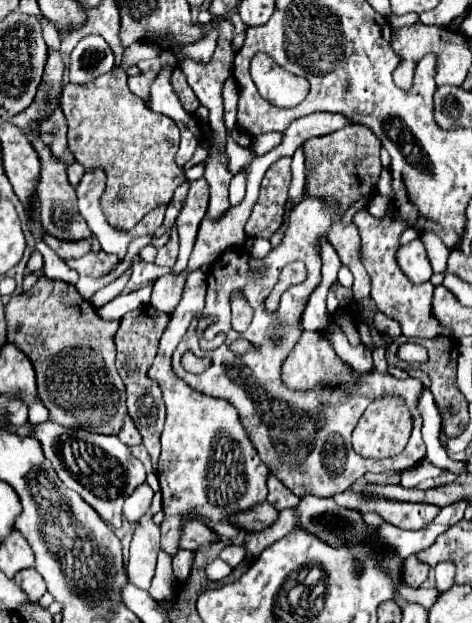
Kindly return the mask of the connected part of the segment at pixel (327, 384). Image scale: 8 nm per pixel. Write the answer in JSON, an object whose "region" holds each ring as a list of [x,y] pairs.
{"region":[[[302,331],[298,343],[292,347],[292,351],[282,363],[280,377],[282,377],[282,383],[292,391],[310,391],[310,389],[336,391],[336,389],[350,387],[354,383],[352,367],[336,355],[328,335],[322,331]]]}

